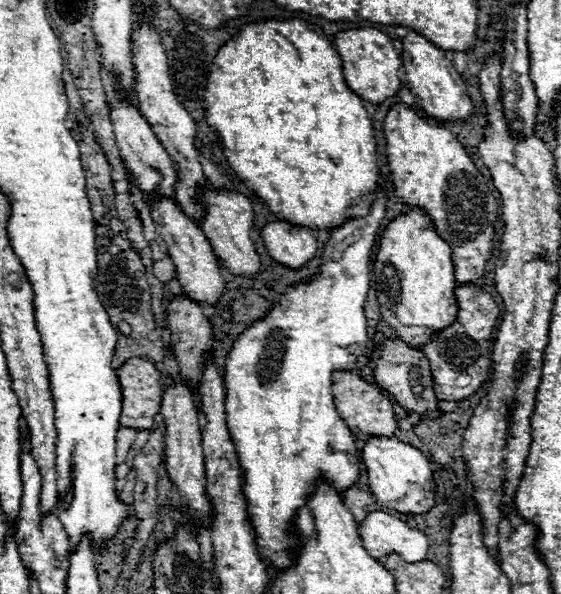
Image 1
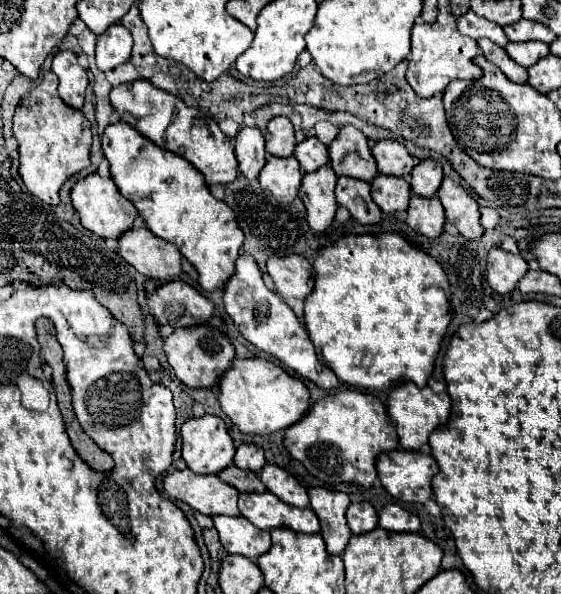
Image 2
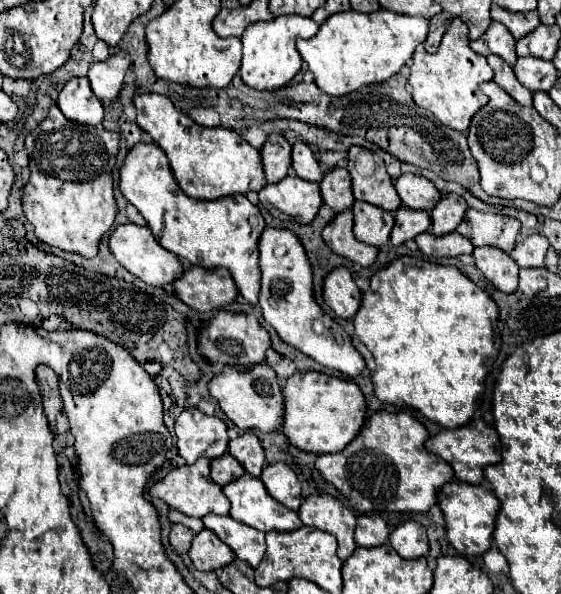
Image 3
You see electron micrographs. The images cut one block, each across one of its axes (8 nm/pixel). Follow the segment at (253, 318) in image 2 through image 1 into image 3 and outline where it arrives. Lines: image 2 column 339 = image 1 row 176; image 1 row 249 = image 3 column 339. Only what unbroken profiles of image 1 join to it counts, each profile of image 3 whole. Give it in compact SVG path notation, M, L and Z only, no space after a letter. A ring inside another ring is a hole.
M266 228L258 242L262 288L258 304L264 320L278 332L280 340L314 358L318 364L356 378L364 370L364 358L352 346L344 328L322 312L312 294L312 268L296 234L290 230Z

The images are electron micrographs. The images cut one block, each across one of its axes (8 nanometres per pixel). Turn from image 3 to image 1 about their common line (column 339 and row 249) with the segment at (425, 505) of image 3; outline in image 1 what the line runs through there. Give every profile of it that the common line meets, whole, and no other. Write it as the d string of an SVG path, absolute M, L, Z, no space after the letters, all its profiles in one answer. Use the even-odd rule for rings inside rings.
M404 102L390 106L384 120L384 136L396 196L402 198L404 204L424 208L430 214L440 238L452 248L458 284L480 278L490 258L494 222L498 218L498 202L492 190L488 190L486 178L478 172L450 128L438 128L434 120Z

